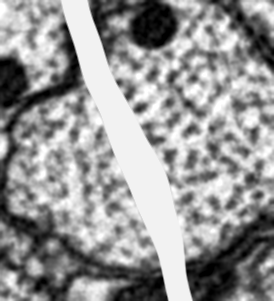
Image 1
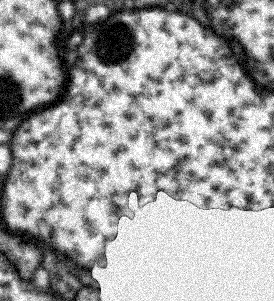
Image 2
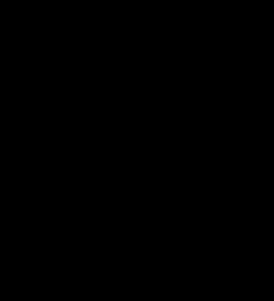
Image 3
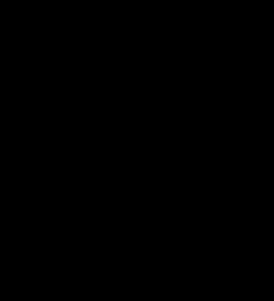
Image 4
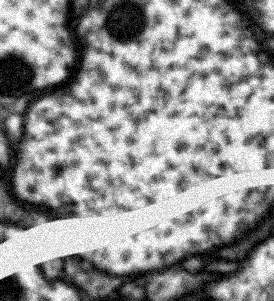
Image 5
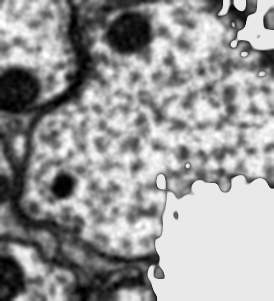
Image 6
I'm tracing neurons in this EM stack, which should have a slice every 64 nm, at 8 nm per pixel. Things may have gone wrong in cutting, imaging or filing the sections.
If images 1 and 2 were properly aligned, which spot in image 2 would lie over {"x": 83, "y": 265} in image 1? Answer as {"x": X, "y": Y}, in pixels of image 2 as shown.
{"x": 84, "y": 278}

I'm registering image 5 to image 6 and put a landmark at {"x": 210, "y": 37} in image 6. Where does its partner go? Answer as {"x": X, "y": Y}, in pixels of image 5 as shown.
{"x": 207, "y": 24}

